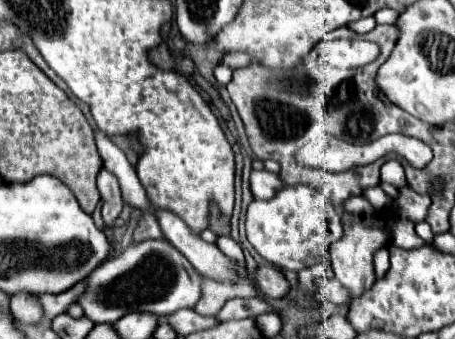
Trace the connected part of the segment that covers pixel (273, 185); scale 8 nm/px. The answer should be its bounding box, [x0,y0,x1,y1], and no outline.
[250,169,284,199]

